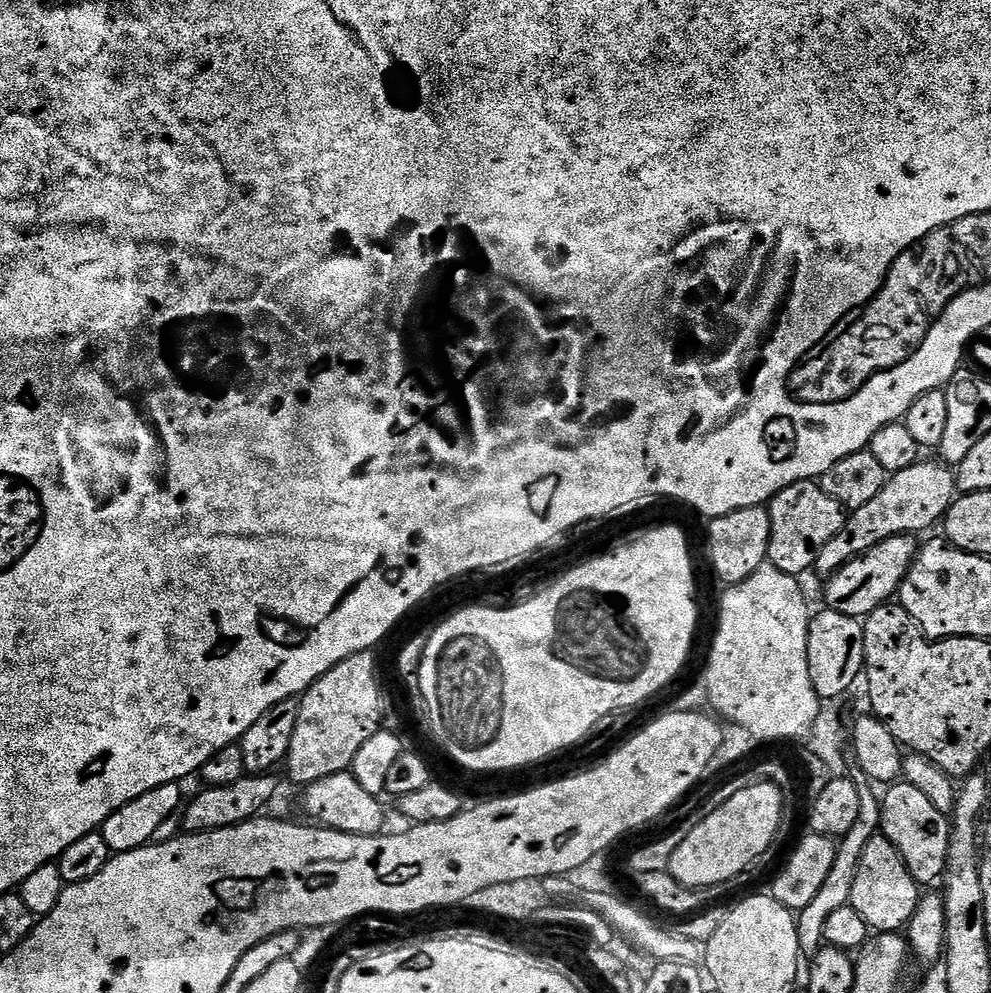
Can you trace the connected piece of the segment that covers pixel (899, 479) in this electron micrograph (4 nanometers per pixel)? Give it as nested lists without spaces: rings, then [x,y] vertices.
[[[925,459],[923,462],[910,466],[910,470],[891,473],[882,486],[882,494],[877,494],[866,506],[855,509],[848,517],[848,525],[838,535],[830,538],[816,559],[815,571],[821,572],[824,578],[832,575],[846,562],[855,556],[863,556],[878,542],[886,542],[886,538],[921,534],[931,524],[939,525],[948,508],[958,493],[956,477],[953,469],[943,462]]]

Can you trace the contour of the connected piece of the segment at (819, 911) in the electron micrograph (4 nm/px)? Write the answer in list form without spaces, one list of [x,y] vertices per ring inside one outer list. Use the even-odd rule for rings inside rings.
[[[864,786],[860,789],[860,805],[858,806],[858,822],[850,826],[850,830],[845,836],[839,837],[836,845],[836,857],[834,866],[830,866],[830,875],[826,882],[822,882],[822,890],[818,890],[818,895],[805,906],[799,909],[796,929],[798,930],[798,942],[801,953],[805,957],[811,958],[820,951],[824,944],[824,931],[826,921],[834,910],[849,907],[852,891],[854,890],[854,878],[858,874],[858,866],[862,858],[862,850],[866,850],[866,842],[874,838],[881,831],[880,827],[880,805],[882,803],[879,795],[875,796],[871,792],[871,787]]]

